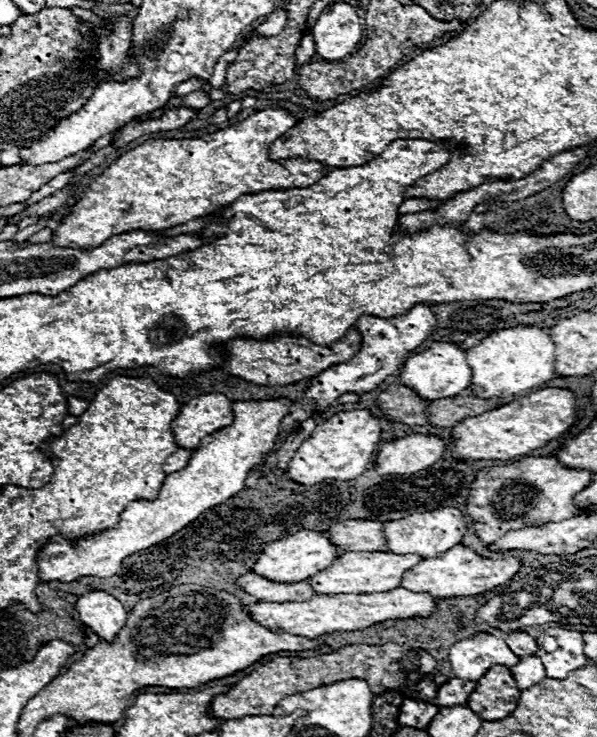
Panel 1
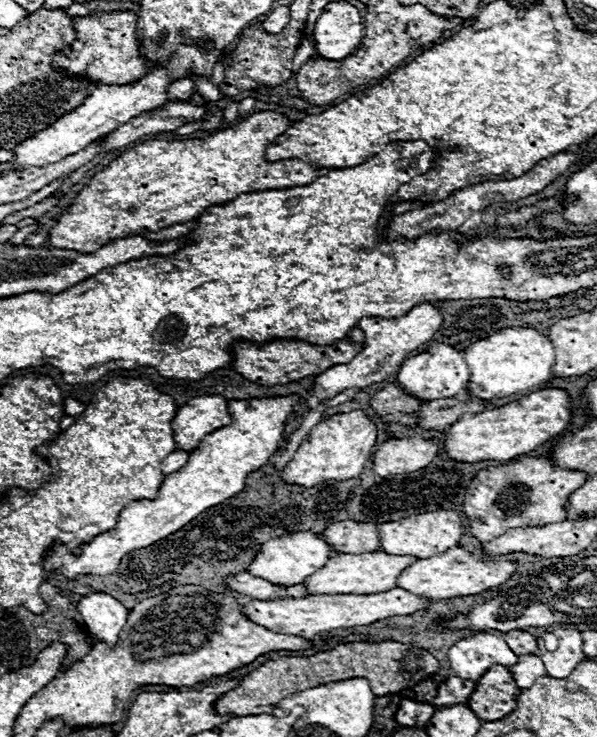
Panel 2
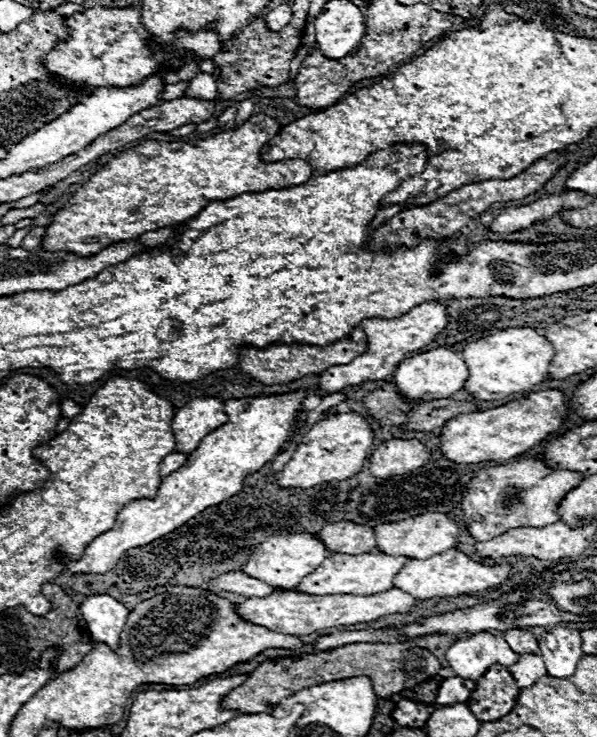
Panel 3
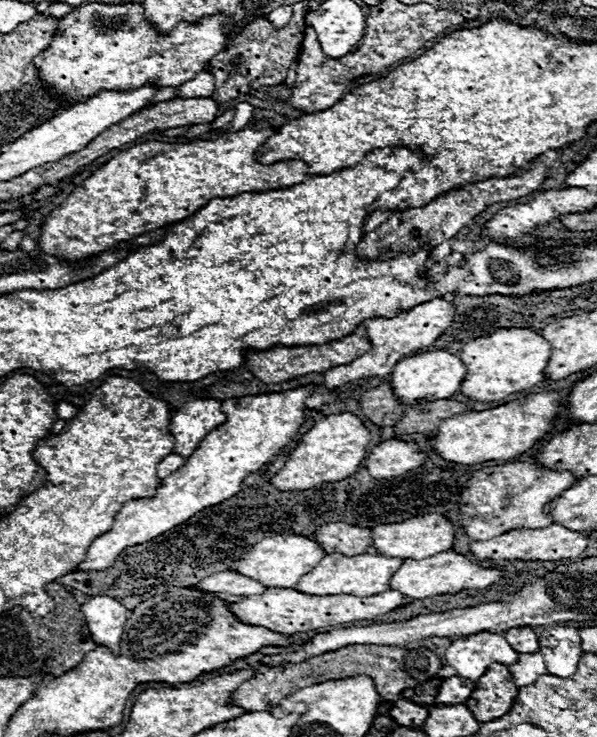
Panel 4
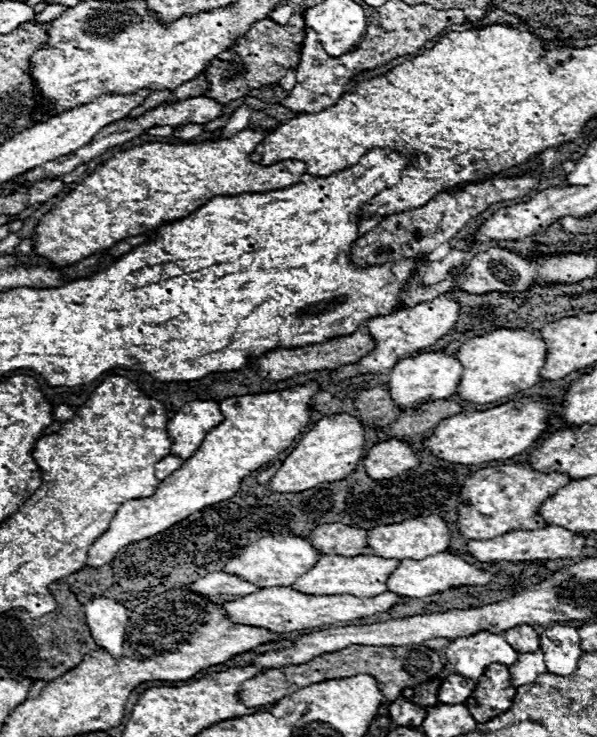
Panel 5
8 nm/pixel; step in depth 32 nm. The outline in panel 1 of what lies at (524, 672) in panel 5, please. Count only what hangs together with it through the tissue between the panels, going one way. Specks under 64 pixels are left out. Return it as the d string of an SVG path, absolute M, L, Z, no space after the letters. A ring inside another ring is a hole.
M522 656L520 662L516 666L512 666L512 676L514 676L518 688L526 690L526 688L534 686L536 682L540 682L542 678L546 678L546 670L538 656Z

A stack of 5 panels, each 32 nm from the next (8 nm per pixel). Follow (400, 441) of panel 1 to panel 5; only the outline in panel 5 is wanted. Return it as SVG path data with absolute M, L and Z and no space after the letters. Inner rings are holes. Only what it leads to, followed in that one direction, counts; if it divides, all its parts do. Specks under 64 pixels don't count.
M384 440L378 442L368 450L368 454L362 458L362 464L374 480L386 480L404 474L406 470L418 466L420 458L412 450L410 444L404 444L400 440Z

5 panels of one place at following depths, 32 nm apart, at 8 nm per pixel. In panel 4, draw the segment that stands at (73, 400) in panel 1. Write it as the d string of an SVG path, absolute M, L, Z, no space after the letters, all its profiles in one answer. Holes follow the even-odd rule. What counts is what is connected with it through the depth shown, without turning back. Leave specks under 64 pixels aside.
M61 402L57 405L57 414L59 419L69 420L78 413L79 407L68 402Z

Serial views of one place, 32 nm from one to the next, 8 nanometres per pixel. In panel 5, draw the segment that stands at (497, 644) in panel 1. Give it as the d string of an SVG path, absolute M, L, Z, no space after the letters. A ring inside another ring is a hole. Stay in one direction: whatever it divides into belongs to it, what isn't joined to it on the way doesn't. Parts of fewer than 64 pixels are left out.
M478 632L466 638L456 638L446 648L446 660L454 666L460 676L470 680L478 680L484 674L488 664L514 664L518 660L518 652L506 642L502 634Z

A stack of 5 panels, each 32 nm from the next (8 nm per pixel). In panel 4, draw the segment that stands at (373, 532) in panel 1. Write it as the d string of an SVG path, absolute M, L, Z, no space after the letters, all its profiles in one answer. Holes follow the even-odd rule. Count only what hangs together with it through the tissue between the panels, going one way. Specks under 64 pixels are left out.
M344 522L324 524L310 538L316 544L320 544L320 548L326 554L334 552L334 554L344 554L344 556L358 556L358 554L364 554L372 546L368 528L350 526Z

